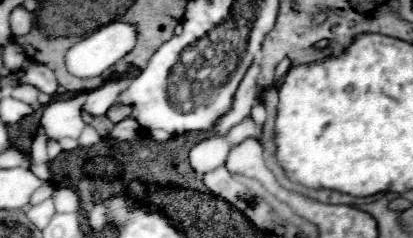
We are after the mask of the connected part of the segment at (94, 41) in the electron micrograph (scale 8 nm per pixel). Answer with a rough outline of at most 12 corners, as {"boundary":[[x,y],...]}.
{"boundary":[[110,23],[66,53],[76,77],[96,77],[136,43],[136,27]]}

